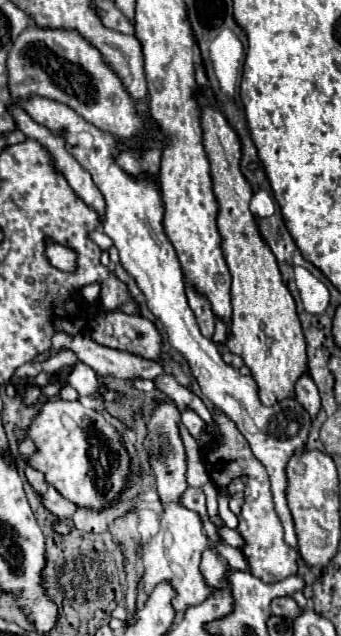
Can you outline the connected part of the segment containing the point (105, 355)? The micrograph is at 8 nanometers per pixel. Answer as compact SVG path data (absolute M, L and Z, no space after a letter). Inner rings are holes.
M55 332L51 354L63 352L63 350L71 350L81 362L89 364L101 376L115 376L123 380L133 380L139 376L139 378L153 380L159 374L163 374L163 368L159 362L143 360L135 354L101 346L89 334Z

